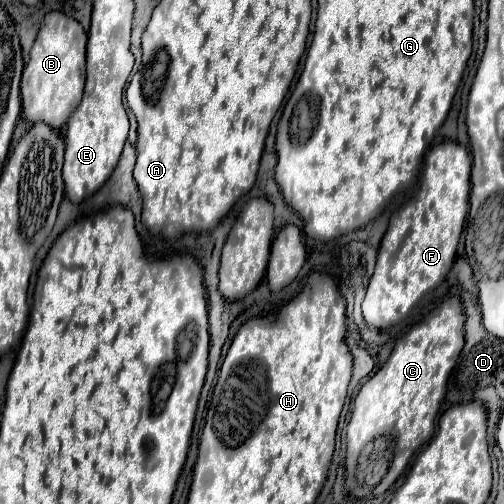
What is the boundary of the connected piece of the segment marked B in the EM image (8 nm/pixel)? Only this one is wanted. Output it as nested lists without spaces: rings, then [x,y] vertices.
[[[50,12],[38,30],[30,50],[30,62],[22,74],[22,114],[28,122],[44,122],[52,128],[62,128],[70,112],[80,104],[86,78],[86,32],[62,12]]]

